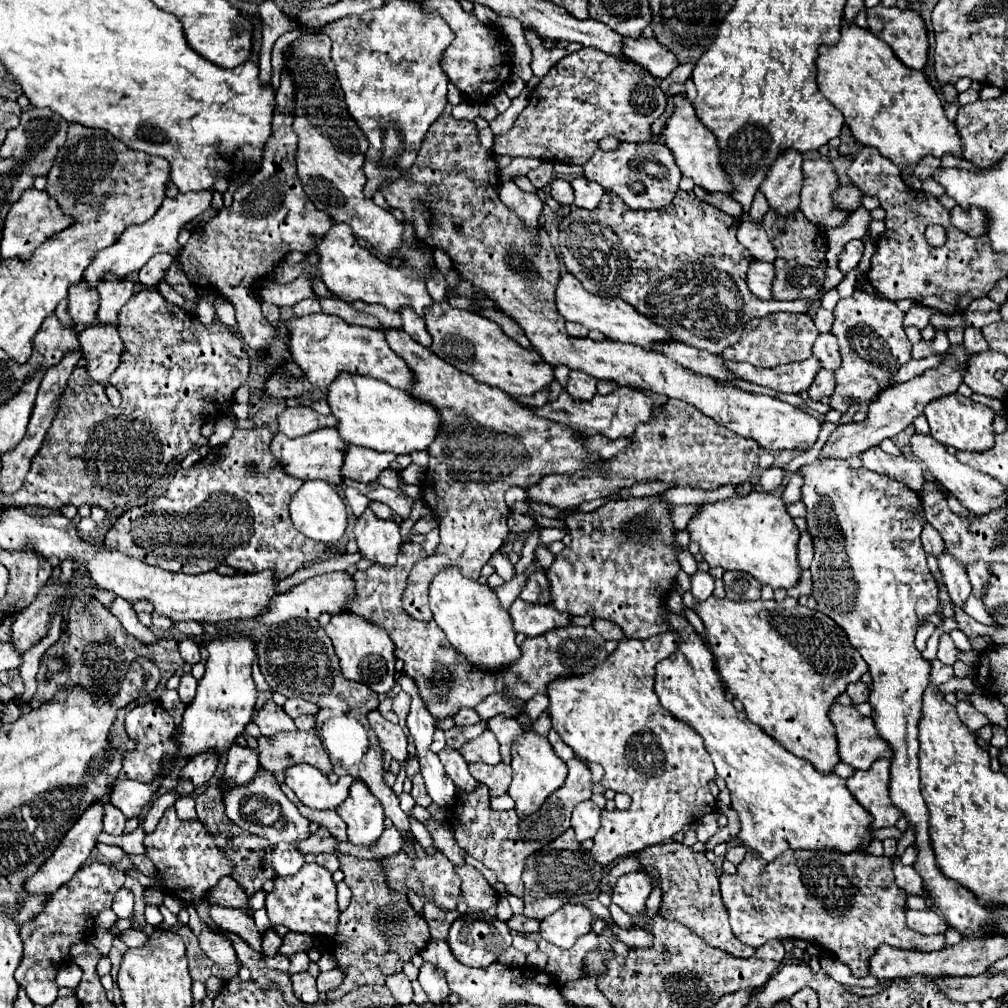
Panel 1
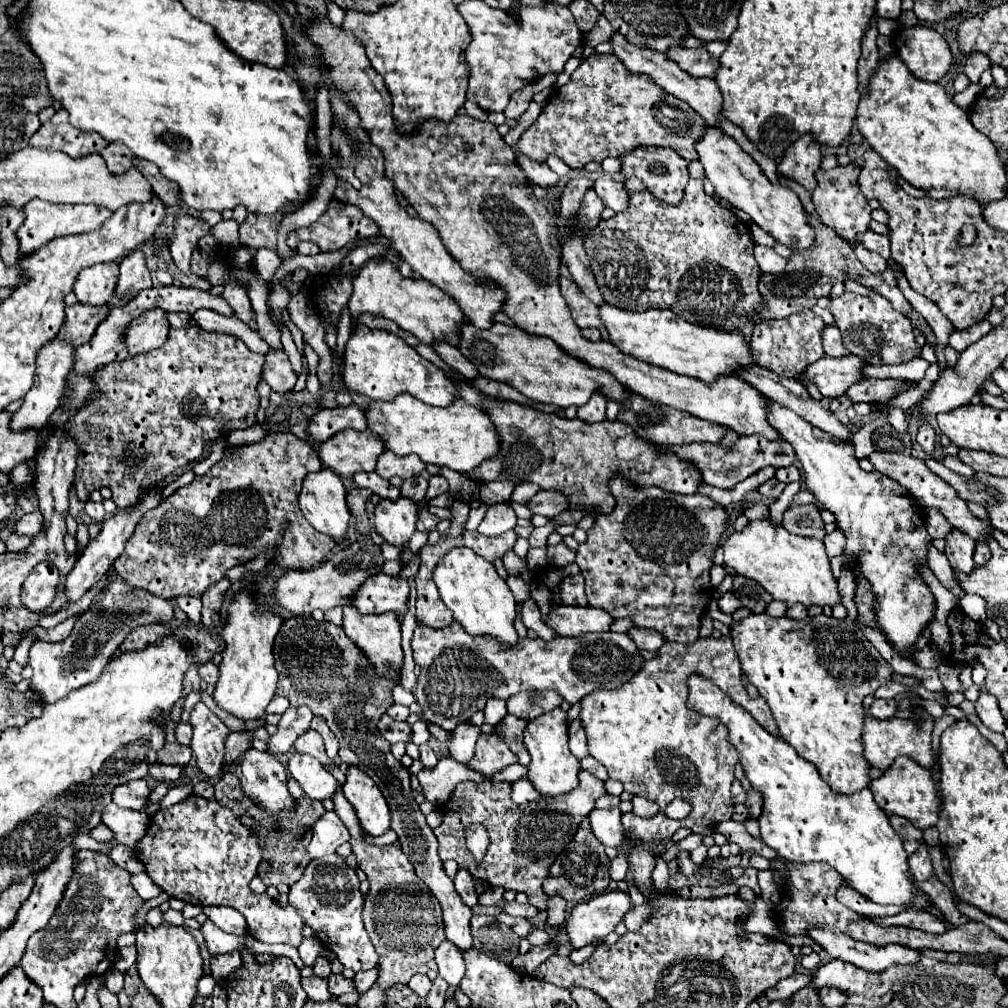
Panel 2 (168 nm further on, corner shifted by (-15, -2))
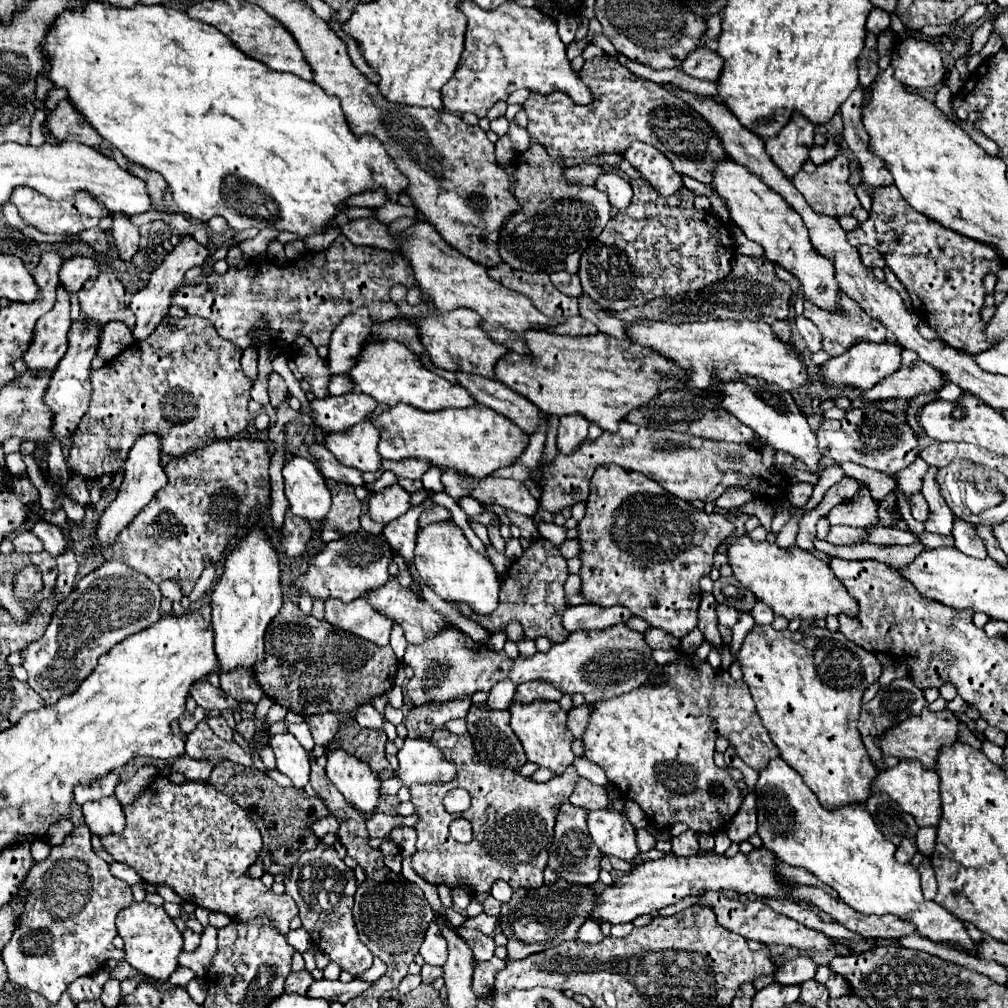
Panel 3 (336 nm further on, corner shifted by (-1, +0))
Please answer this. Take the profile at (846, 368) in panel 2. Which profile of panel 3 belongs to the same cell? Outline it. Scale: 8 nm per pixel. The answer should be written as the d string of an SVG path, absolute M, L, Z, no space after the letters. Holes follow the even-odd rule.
M859 342L853 348L849 348L845 354L829 358L825 364L821 364L819 378L821 378L823 386L829 390L843 390L843 388L867 390L867 388L873 388L879 380L893 374L899 368L899 362L901 362L901 346L899 344Z

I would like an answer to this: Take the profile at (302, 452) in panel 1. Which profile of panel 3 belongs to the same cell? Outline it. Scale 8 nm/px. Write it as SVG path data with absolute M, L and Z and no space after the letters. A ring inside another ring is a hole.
M363 420L353 428L325 436L325 448L341 464L357 468L359 472L373 472L381 466L377 442L379 432L371 420Z

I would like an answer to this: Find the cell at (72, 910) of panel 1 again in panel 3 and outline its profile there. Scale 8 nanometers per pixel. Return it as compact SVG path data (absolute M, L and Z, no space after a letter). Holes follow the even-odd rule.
M75 826L73 834L67 836L63 844L53 846L51 856L47 860L33 864L29 876L25 878L25 884L21 884L19 888L19 894L23 892L27 892L25 912L21 914L17 932L13 934L11 942L3 948L1 954L7 966L9 980L13 984L37 992L45 996L51 1004L55 1004L73 980L103 968L103 964L111 958L113 960L123 958L123 952L117 950L111 944L111 940L117 936L115 918L123 908L127 908L133 902L133 894L123 880L117 880L109 872L109 864L93 852L91 832L87 826Z

